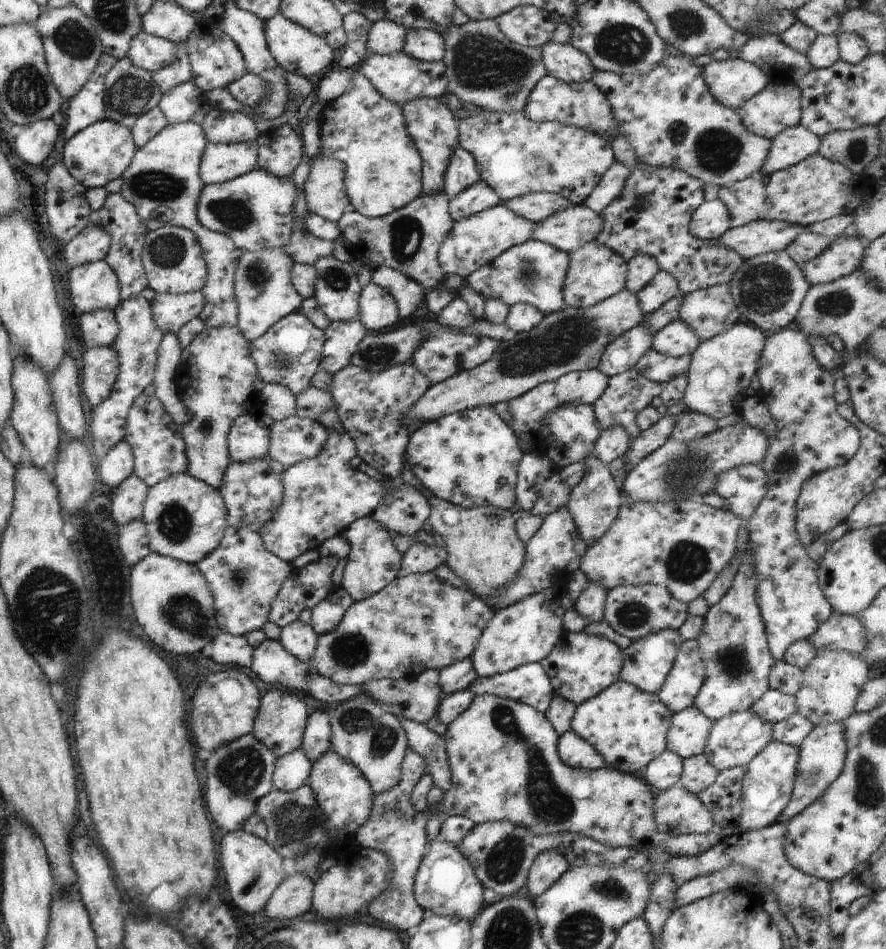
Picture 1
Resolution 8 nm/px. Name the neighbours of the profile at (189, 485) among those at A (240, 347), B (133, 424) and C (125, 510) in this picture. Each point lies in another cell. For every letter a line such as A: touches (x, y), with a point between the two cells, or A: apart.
A: touches (200, 480)
B: touches (166, 477)
C: touches (142, 503)

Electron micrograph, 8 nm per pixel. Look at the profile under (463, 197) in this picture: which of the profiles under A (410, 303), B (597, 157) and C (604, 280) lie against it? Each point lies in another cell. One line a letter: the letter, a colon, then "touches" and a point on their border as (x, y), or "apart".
A: apart
B: touches (491, 188)
C: apart

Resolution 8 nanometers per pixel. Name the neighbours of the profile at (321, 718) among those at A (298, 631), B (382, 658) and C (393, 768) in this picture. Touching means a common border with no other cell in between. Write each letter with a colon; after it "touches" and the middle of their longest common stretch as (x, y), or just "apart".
A: apart
B: apart
C: touches (329, 731)

